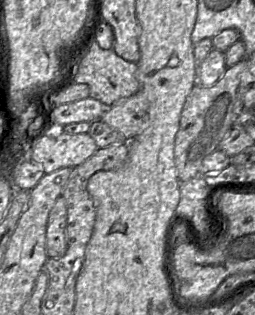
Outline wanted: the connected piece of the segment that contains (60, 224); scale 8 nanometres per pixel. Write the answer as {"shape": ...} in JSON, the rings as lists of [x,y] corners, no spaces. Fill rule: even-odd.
{"shape":[[[59,196],[52,207],[46,228],[46,251],[49,258],[59,259],[66,254],[67,207]]]}

